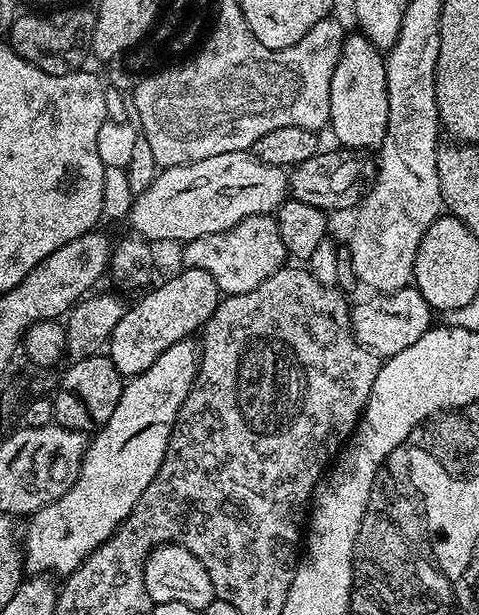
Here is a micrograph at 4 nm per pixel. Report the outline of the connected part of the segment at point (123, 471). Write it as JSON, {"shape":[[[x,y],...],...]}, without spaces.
{"shape":[[[194,338],[182,339],[177,345],[169,345],[169,349],[165,349],[165,353],[161,353],[161,357],[157,357],[149,369],[140,375],[130,376],[124,382],[113,415],[90,436],[87,452],[81,461],[79,479],[65,494],[57,497],[57,501],[26,516],[24,523],[27,524],[24,527],[22,524],[21,527],[21,550],[23,565],[28,572],[50,573],[52,576],[59,575],[58,577],[72,575],[122,525],[125,517],[129,517],[133,505],[141,501],[145,485],[149,485],[149,481],[157,477],[157,469],[161,469],[177,413],[189,389],[195,384],[195,375],[199,371],[199,352],[200,348]]]}

